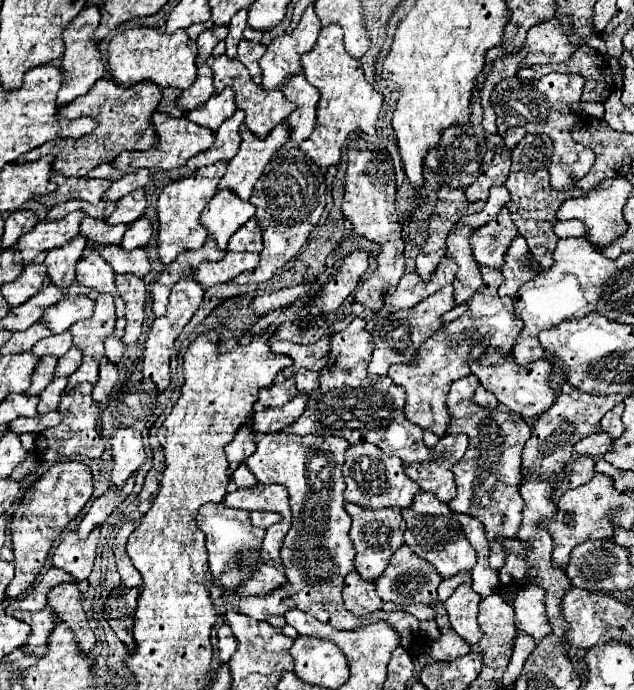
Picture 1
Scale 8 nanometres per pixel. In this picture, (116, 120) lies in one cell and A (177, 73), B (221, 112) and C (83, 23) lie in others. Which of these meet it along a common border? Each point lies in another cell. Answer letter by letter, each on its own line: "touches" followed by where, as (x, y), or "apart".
A: touches (135, 84)
B: apart
C: touches (82, 95)

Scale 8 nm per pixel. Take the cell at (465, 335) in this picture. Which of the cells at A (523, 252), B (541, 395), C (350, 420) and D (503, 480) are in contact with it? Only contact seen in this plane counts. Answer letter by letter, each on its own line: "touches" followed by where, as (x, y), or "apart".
A: touches (500, 285)
B: touches (495, 364)
C: touches (404, 403)
D: touches (446, 399)

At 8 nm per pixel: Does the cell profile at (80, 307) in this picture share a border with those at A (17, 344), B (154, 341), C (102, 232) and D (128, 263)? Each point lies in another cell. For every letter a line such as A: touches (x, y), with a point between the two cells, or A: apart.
A: touches (46, 326)
B: apart
C: apart
D: apart

